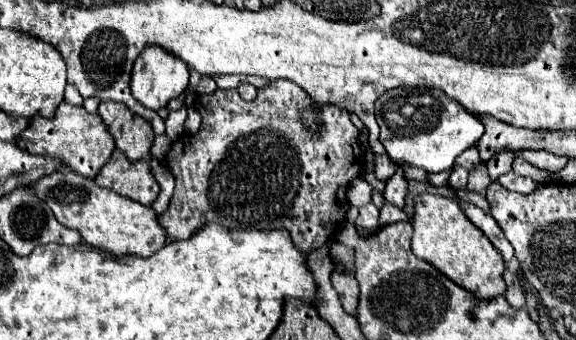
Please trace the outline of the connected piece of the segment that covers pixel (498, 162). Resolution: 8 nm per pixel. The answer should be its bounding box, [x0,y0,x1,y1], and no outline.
[485,152,515,180]

